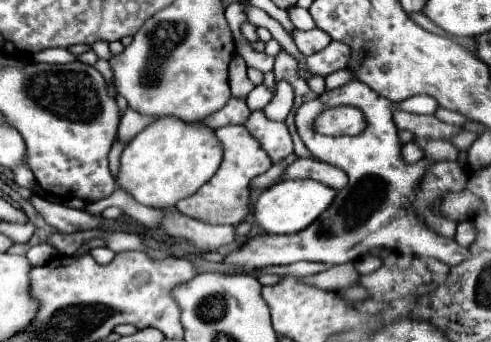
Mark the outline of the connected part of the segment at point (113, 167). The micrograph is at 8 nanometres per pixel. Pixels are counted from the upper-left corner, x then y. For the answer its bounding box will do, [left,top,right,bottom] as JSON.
[110,141,122,179]

